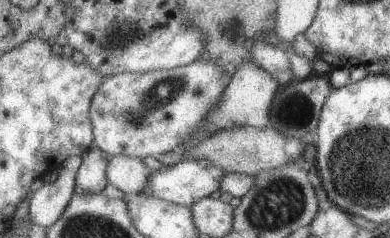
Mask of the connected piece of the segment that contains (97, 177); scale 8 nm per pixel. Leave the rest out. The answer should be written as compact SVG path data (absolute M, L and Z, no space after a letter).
M91 145L81 156L81 165L75 173L74 191L79 194L95 194L103 191L107 185L106 163L101 151Z

